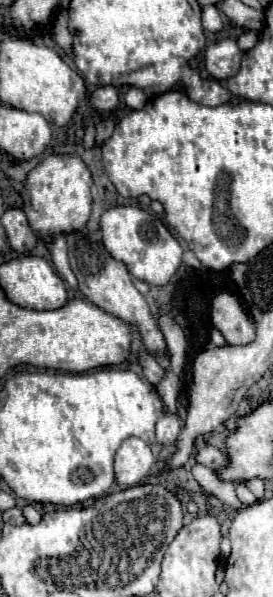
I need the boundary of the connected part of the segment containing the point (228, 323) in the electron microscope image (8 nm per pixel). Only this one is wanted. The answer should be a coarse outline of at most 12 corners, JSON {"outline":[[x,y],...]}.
{"outline":[[228,292],[212,300],[212,324],[230,346],[256,338],[252,320]]}

